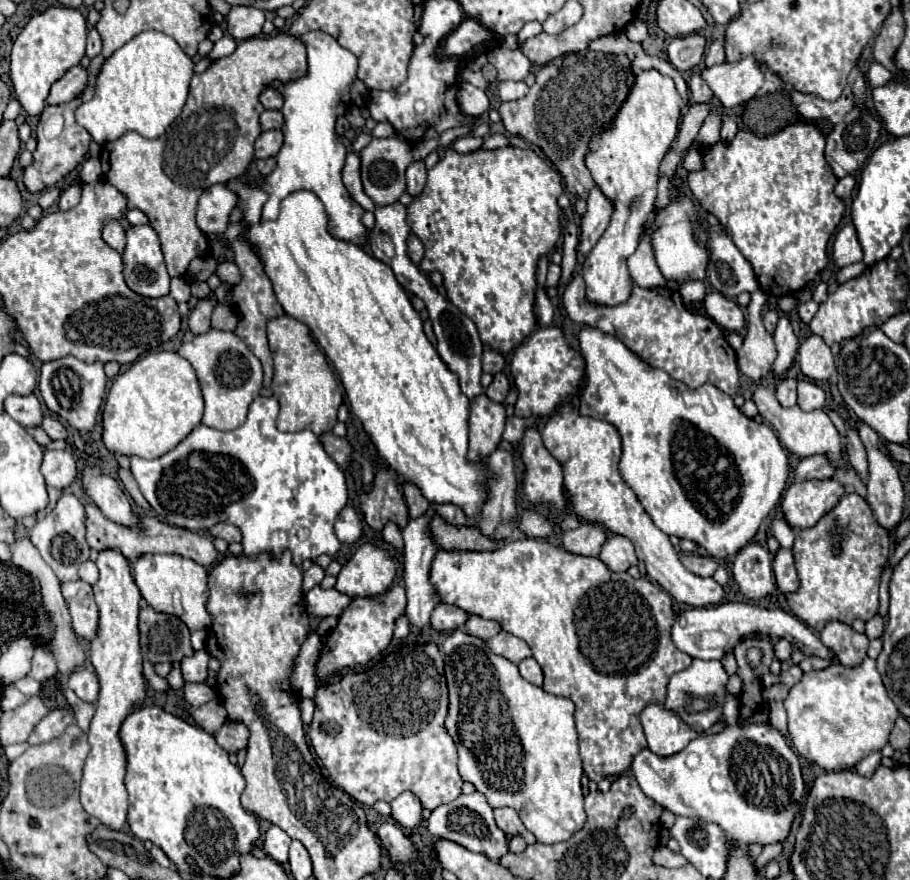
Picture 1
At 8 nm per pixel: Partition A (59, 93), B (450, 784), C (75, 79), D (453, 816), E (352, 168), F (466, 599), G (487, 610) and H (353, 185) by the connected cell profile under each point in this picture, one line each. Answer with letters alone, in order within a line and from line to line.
A C
B
D
E H
F G

